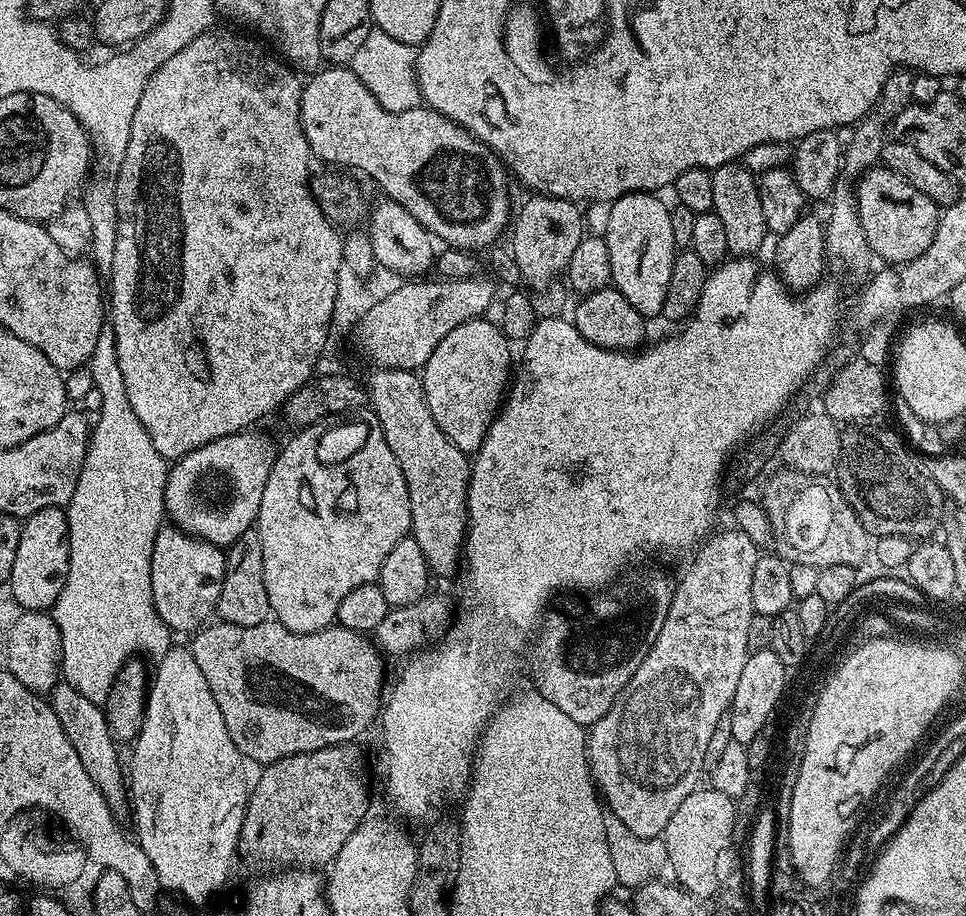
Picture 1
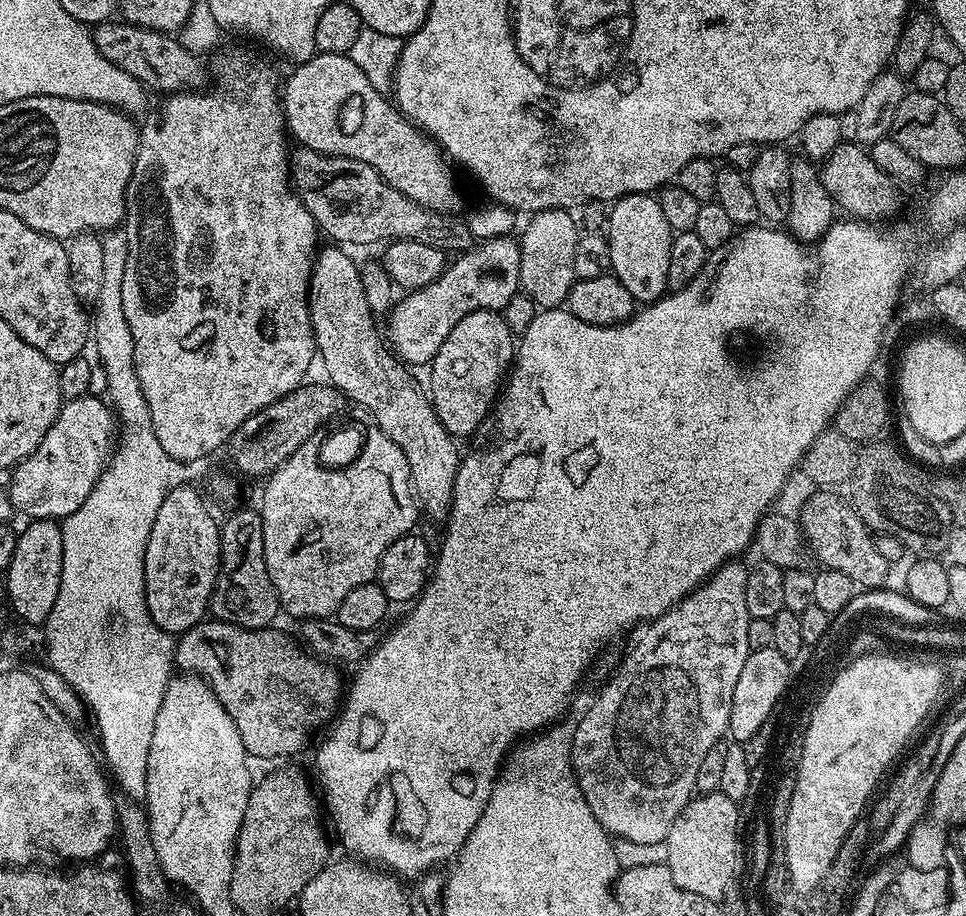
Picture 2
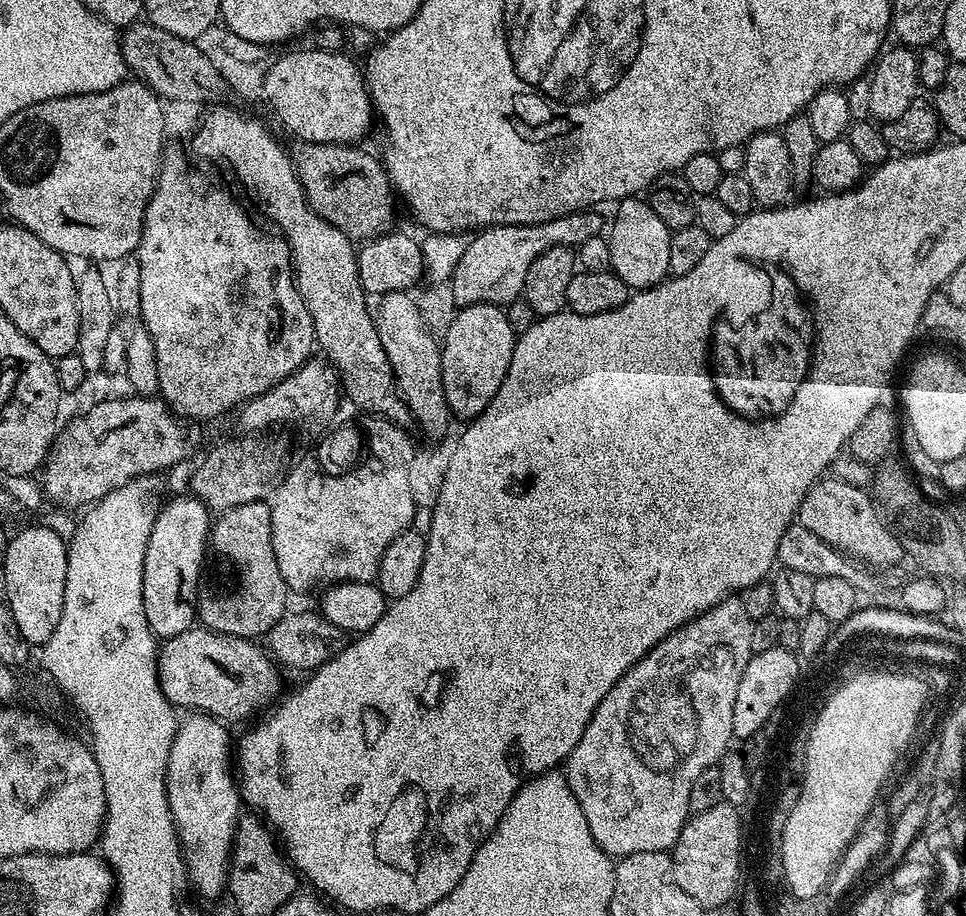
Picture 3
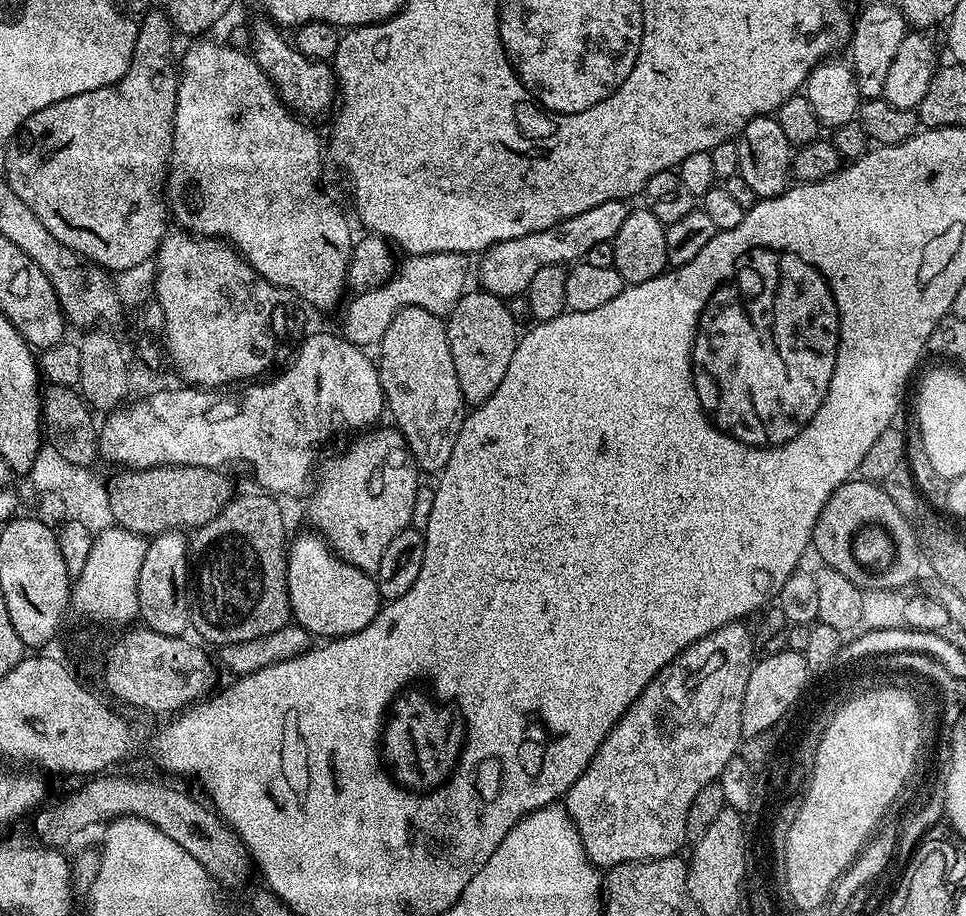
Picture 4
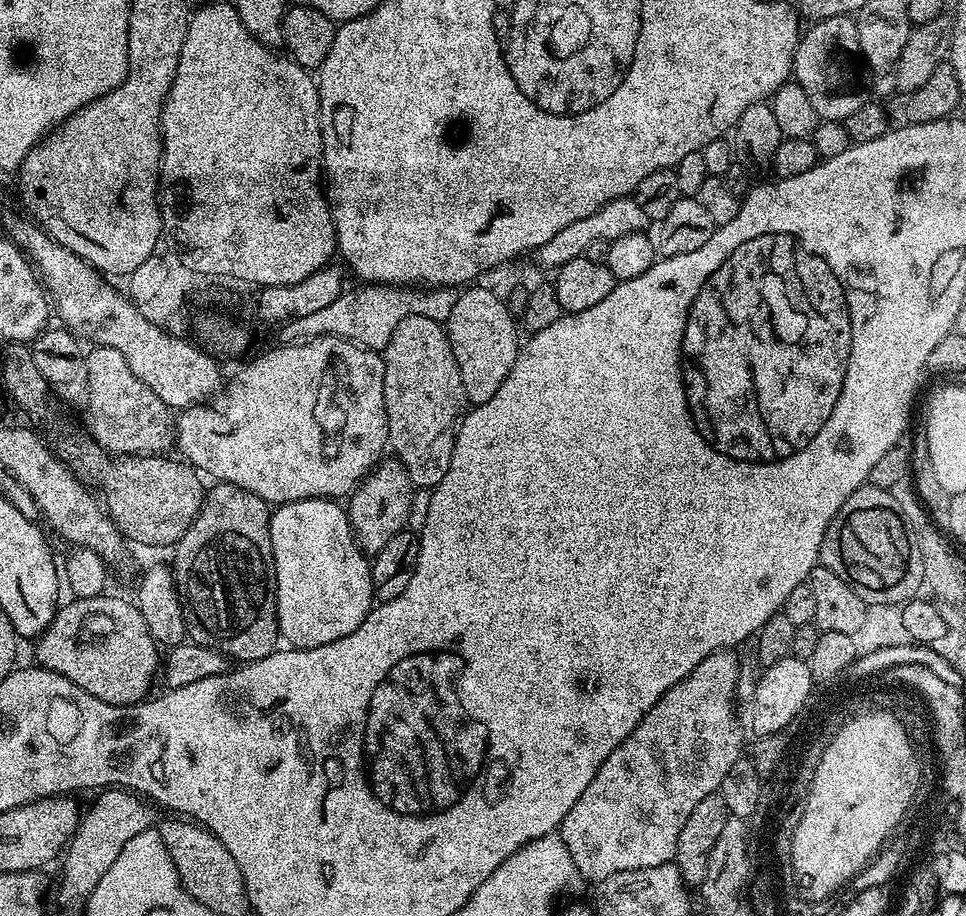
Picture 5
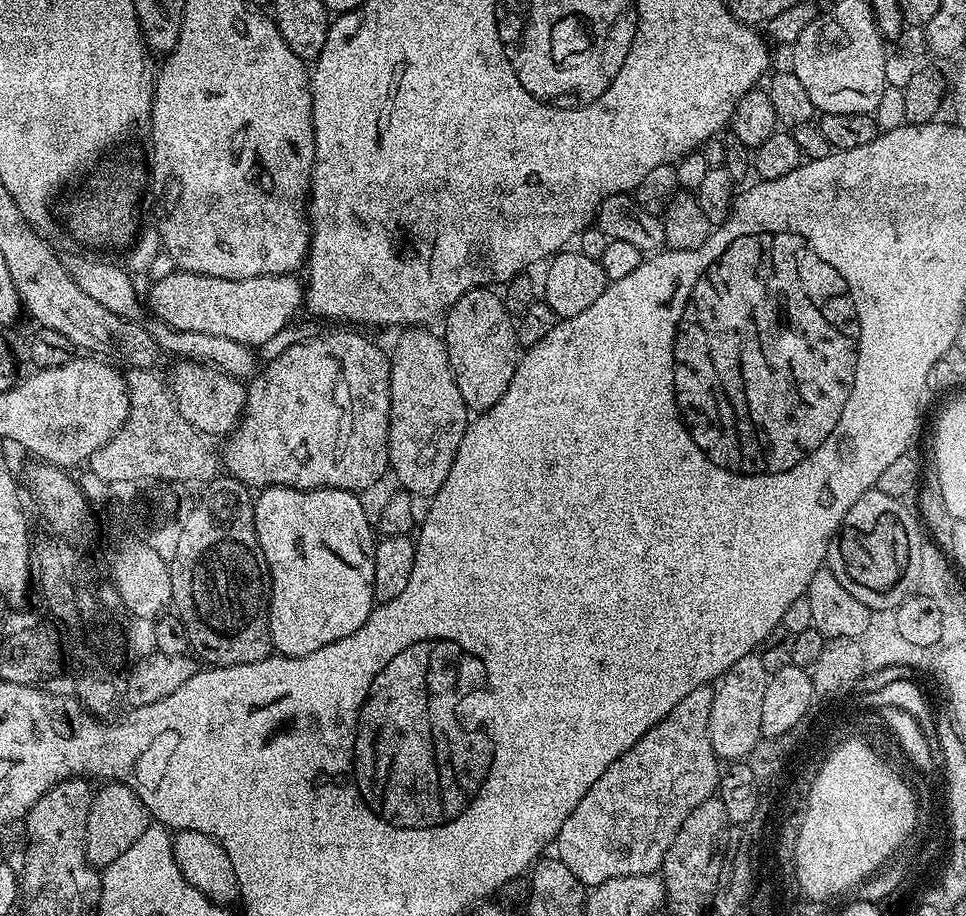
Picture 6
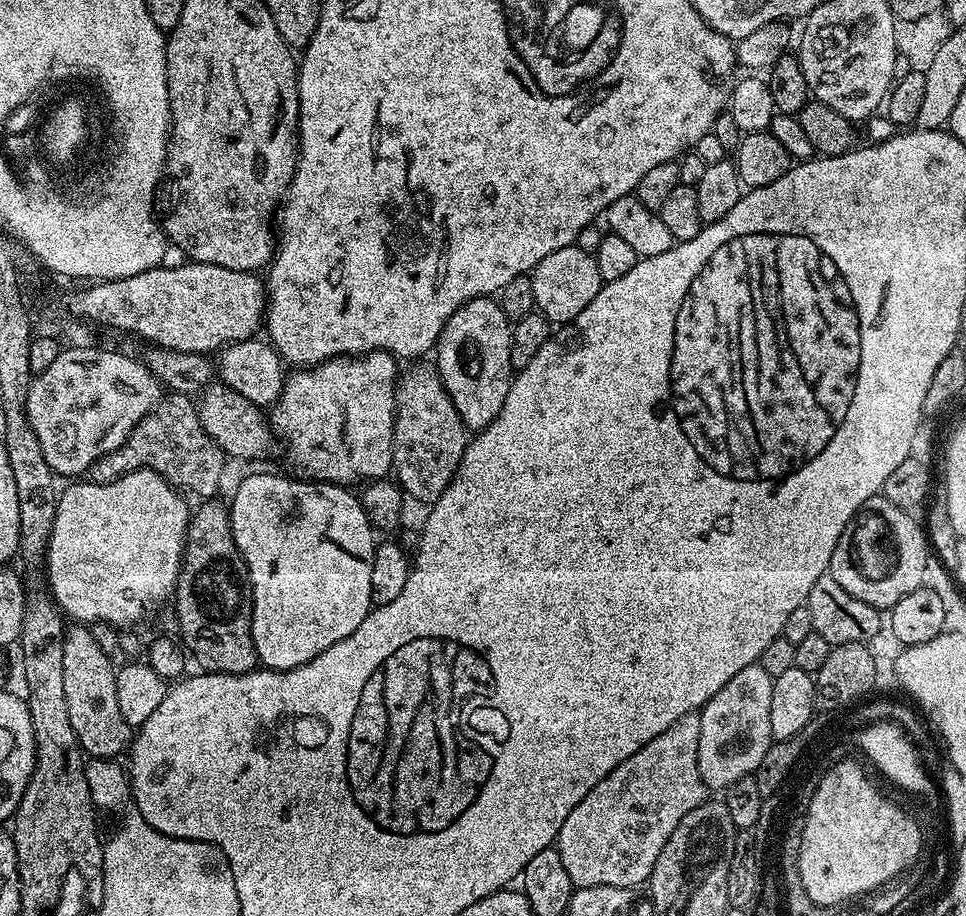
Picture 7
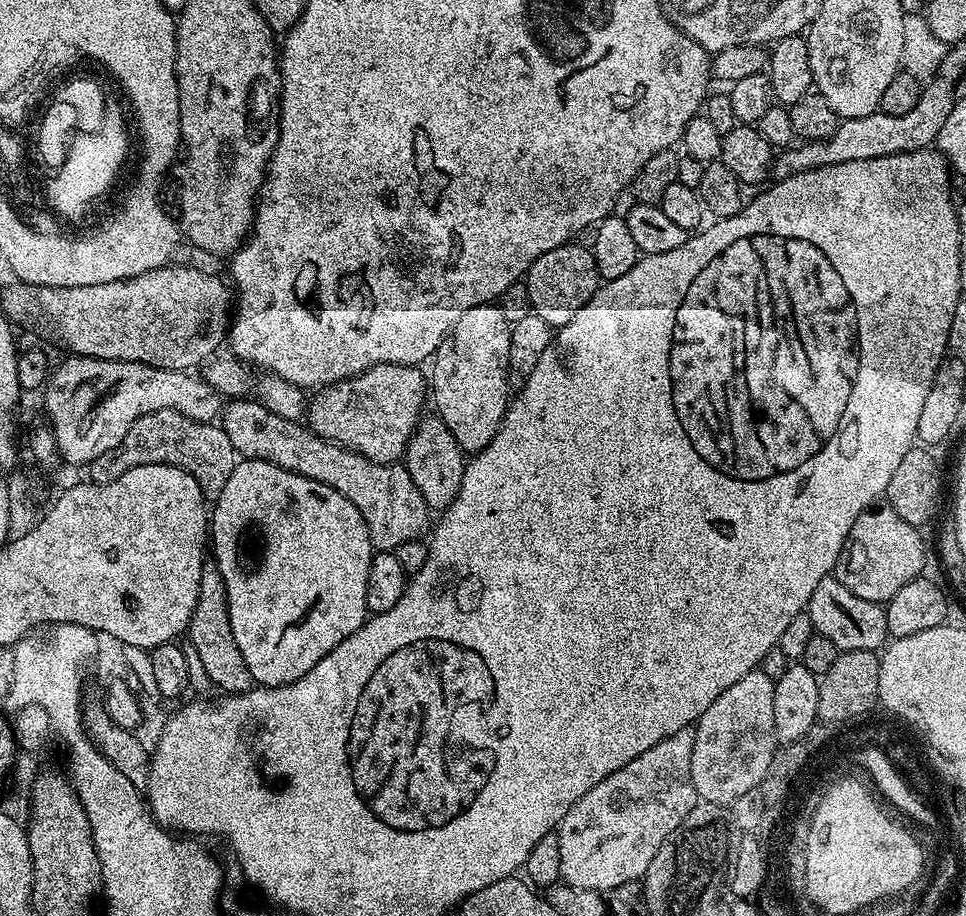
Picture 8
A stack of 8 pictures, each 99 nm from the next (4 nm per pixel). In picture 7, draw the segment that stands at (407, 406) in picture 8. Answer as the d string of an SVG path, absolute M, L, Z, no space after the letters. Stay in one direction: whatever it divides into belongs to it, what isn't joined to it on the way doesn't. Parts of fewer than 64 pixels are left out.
M370 352L362 356L336 356L333 360L323 360L320 364L301 367L299 370L287 377L284 381L284 389L281 390L279 398L270 408L270 423L272 431L277 437L284 439L288 447L288 460L297 468L299 475L311 478L316 482L327 482L341 486L352 486L355 480L359 482L371 482L383 480L393 471L392 463L392 439L394 438L394 426L396 416L396 387L398 371L396 372L397 357L391 352Z

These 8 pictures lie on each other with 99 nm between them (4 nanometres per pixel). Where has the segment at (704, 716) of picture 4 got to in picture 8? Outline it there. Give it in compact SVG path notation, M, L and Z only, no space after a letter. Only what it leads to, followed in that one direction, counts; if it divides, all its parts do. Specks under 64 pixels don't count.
M692 728L662 738L658 746L650 746L646 754L638 754L634 762L626 762L622 770L602 778L590 794L582 794L574 802L558 829L563 883L607 894L626 882L643 881L650 862L654 862L654 854L658 854L658 846L682 826L686 814L697 806L691 778L694 738Z

